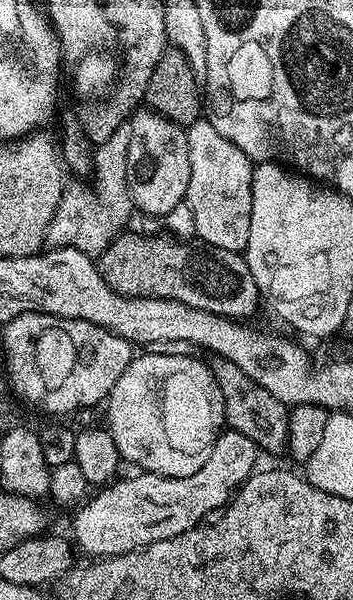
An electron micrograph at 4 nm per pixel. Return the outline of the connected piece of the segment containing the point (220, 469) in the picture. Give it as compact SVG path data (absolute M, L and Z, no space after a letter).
M226 428L218 433L211 455L207 455L207 463L203 463L195 475L164 477L158 473L137 471L134 477L122 476L98 488L94 492L97 494L93 498L90 496L76 510L72 544L80 552L82 549L89 559L102 559L146 549L151 543L159 543L159 539L183 535L183 531L191 531L202 524L208 513L224 510L241 484L258 468L257 457L258 447L247 439L247 435Z

